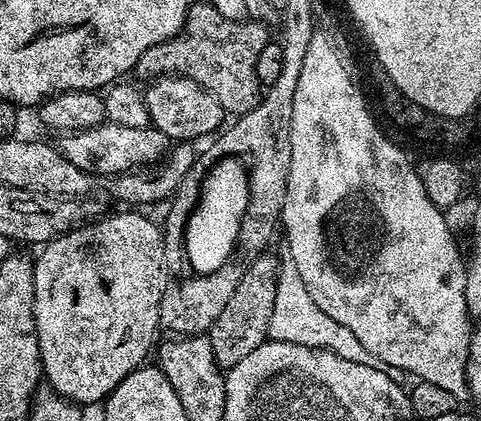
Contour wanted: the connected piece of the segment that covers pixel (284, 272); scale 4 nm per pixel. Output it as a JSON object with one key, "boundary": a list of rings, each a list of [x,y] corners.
{"boundary":[[[290,262],[279,265],[277,278],[277,294],[274,297],[274,312],[270,317],[268,336],[273,340],[282,342],[294,342],[298,346],[310,346],[311,348],[329,348],[338,358],[350,358],[350,362],[373,363],[371,354],[346,330],[346,326],[338,326],[334,318],[322,314],[318,306],[314,306],[314,298],[306,294],[306,286],[302,286],[302,278],[298,278],[298,270]]]}

